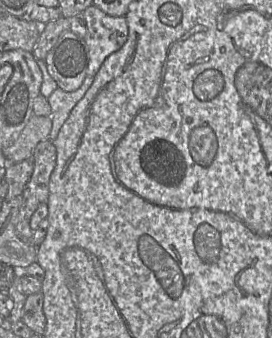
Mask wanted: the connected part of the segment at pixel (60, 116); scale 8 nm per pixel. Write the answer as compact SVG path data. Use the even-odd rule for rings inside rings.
M94 76L85 77L81 86L75 91L67 92L59 87L48 97L48 102L51 107L50 118L52 128L49 134L49 140L53 141L59 134L59 131L70 115L71 110L85 95L94 81Z

